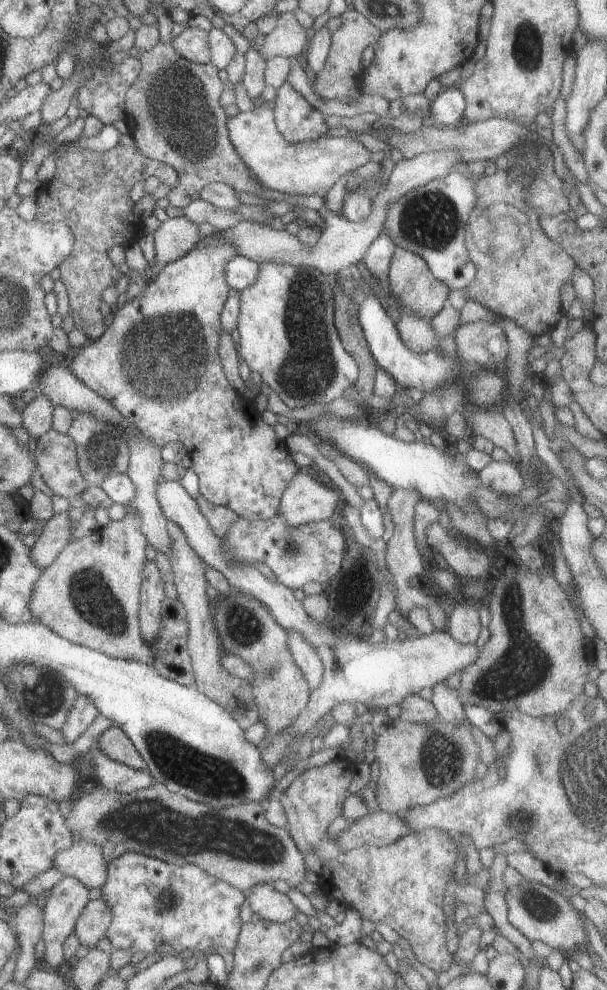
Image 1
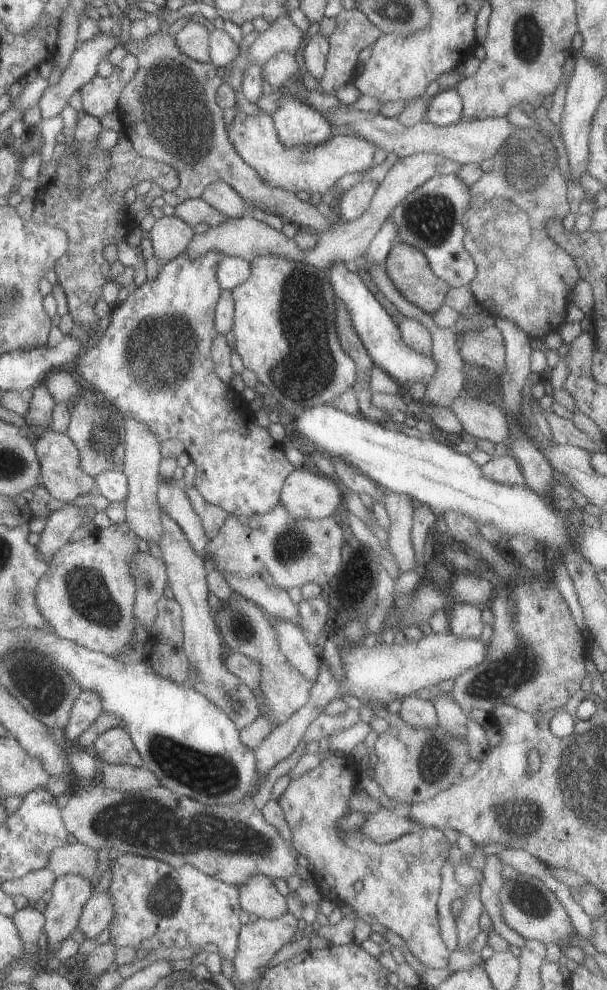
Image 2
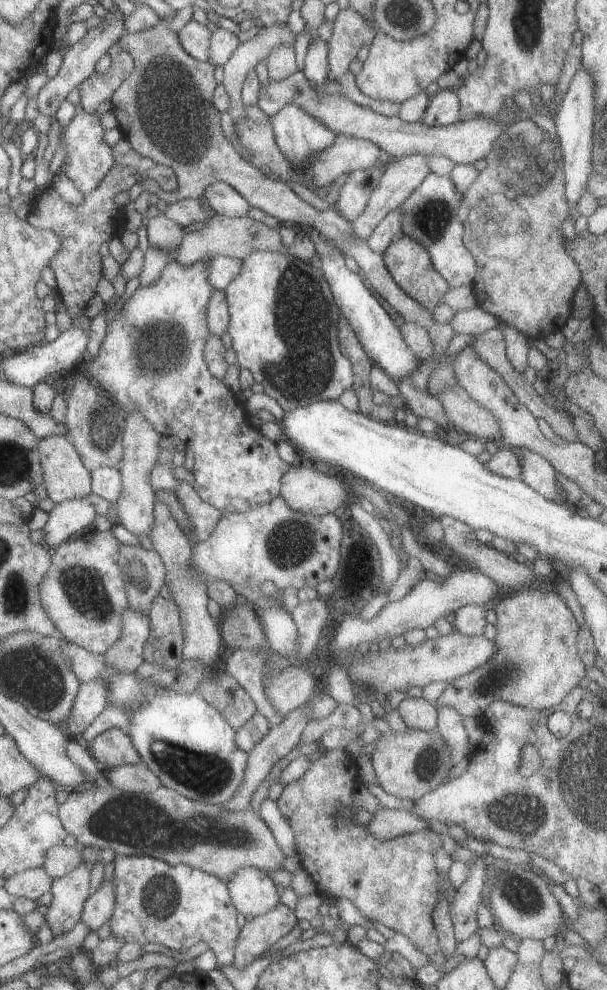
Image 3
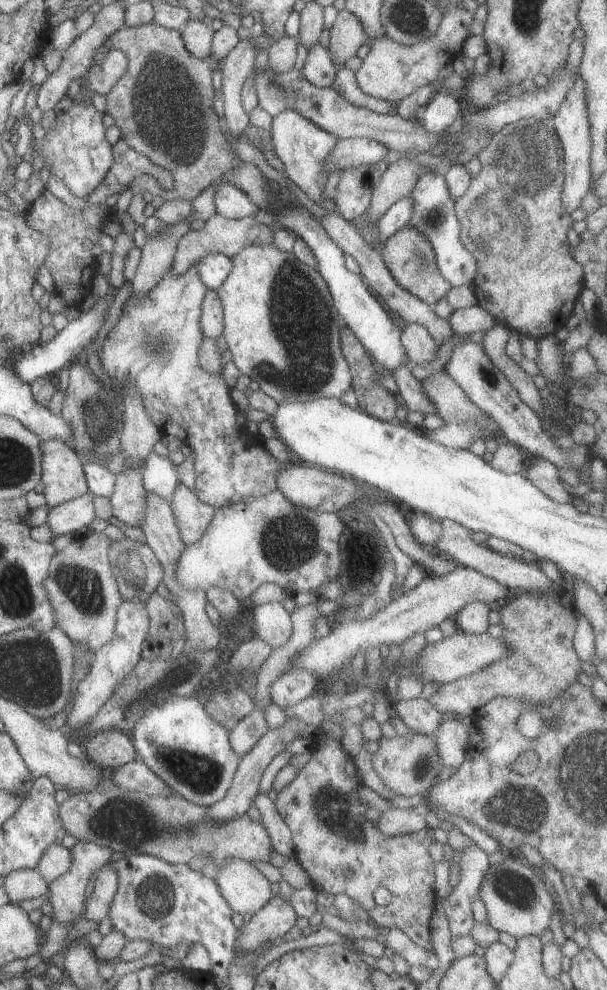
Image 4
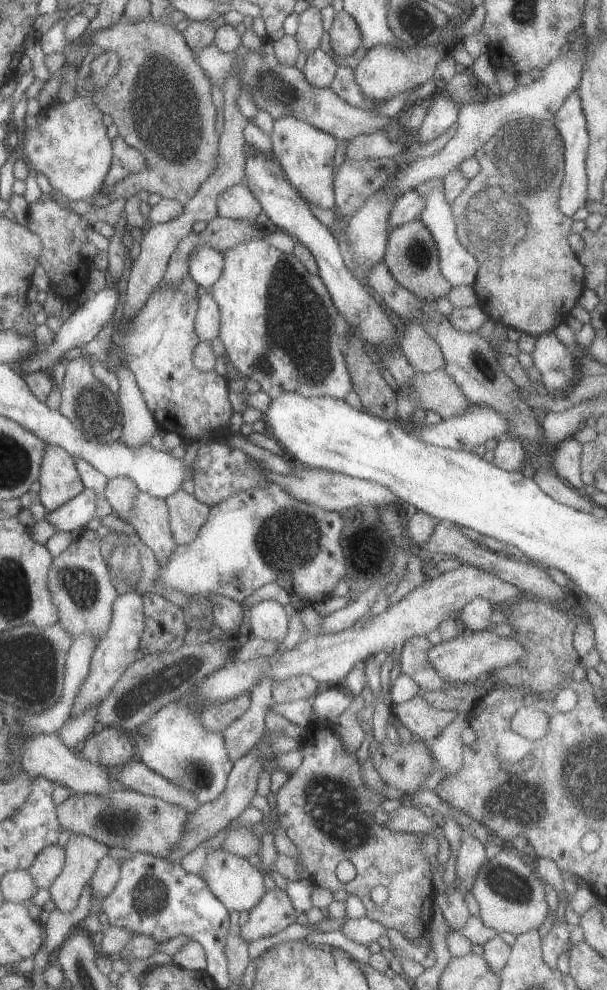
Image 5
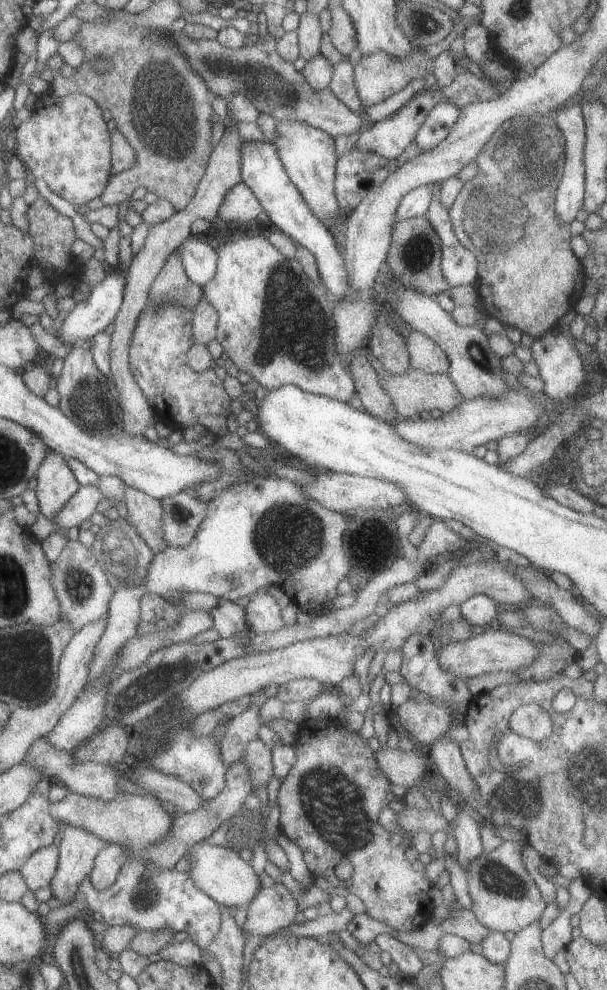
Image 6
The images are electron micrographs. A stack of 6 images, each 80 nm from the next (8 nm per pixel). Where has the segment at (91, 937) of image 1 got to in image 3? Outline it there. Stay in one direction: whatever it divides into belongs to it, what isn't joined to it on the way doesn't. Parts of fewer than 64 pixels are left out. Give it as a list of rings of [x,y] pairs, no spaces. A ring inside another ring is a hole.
[[[102,880],[97,890],[85,900],[80,913],[80,922],[90,931],[96,931],[109,921],[113,906],[113,882]]]

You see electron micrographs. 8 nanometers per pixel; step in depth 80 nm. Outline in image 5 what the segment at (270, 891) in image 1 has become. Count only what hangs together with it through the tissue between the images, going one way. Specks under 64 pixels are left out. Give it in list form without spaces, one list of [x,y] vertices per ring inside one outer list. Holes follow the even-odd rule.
[[[206,849],[205,864],[201,870],[206,869],[201,875],[197,874],[209,888],[209,892],[225,906],[227,911],[234,910],[235,912],[249,912],[257,900],[261,900],[261,896],[265,894],[263,886],[263,873],[260,873],[256,868],[253,868],[247,859],[241,856],[228,854],[223,850]]]

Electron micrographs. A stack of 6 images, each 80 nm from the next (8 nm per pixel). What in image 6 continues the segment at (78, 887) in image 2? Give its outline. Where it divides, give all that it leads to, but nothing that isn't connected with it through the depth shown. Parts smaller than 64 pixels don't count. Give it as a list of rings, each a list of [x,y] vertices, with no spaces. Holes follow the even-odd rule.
[[[61,824],[60,835],[60,842],[56,846],[57,868],[48,886],[51,895],[61,905],[67,905],[75,898],[77,884],[87,878],[93,867],[93,858],[106,843],[91,832],[71,824]]]

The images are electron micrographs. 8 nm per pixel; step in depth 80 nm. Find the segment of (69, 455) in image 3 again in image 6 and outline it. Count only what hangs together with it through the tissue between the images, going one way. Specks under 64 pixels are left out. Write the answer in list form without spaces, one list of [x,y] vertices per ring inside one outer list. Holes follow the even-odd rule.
[[[48,450],[35,472],[35,497],[39,514],[52,521],[53,516],[77,491],[79,484],[69,472],[65,458],[57,452]]]

